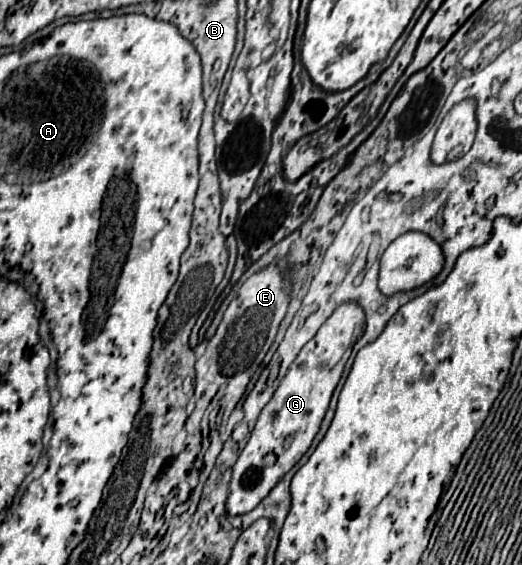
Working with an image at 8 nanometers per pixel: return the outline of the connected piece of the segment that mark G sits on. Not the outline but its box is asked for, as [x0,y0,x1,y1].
[226,303,362,517]

